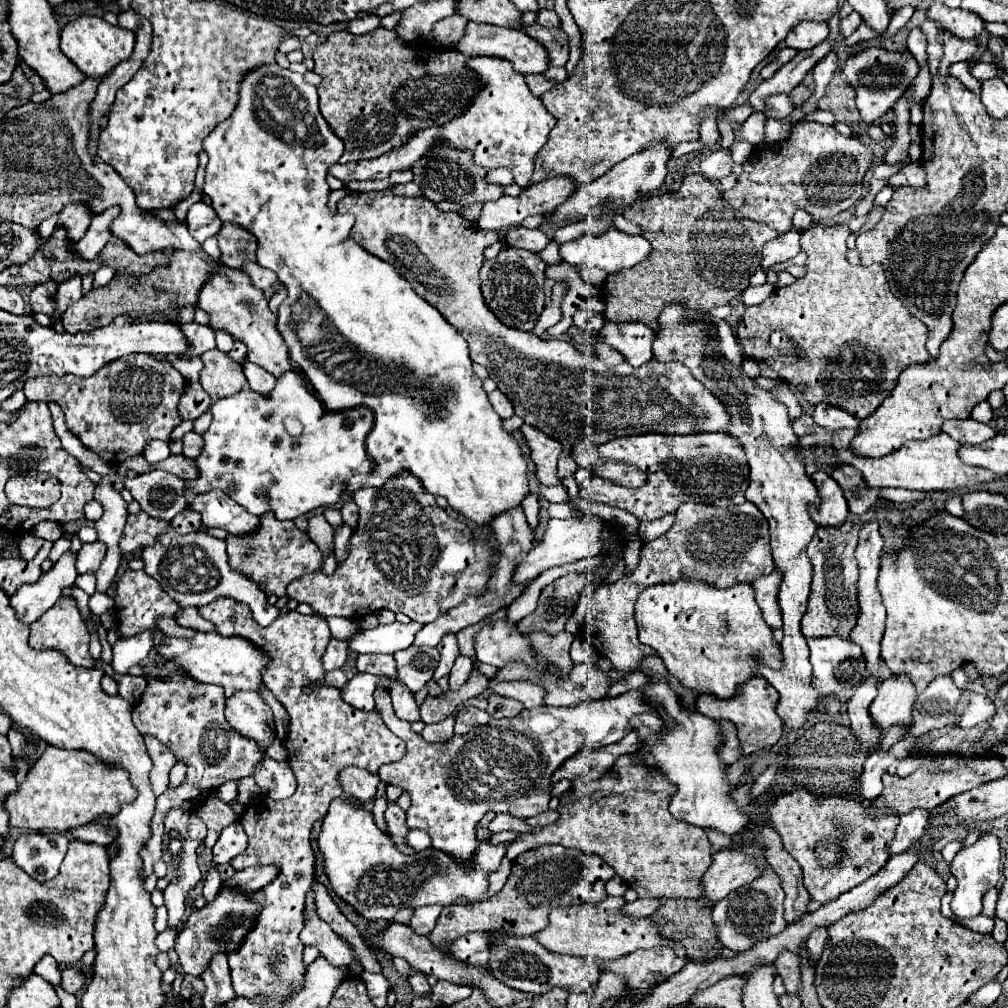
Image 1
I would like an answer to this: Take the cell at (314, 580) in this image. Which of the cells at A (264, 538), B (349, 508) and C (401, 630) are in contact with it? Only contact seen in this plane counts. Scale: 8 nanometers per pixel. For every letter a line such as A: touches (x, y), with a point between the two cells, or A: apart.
A: touches (299, 578)
B: touches (358, 513)
C: touches (417, 622)

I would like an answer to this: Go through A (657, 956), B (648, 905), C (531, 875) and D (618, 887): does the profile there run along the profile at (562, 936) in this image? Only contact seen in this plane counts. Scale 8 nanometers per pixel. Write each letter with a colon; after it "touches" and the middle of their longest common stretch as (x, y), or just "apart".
A: touches (645, 949)
B: touches (634, 915)
C: touches (566, 905)
D: touches (615, 895)

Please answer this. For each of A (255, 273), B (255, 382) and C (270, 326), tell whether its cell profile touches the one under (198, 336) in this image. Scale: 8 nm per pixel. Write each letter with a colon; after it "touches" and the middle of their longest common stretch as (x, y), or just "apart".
A: apart
B: apart
C: touches (211, 328)

